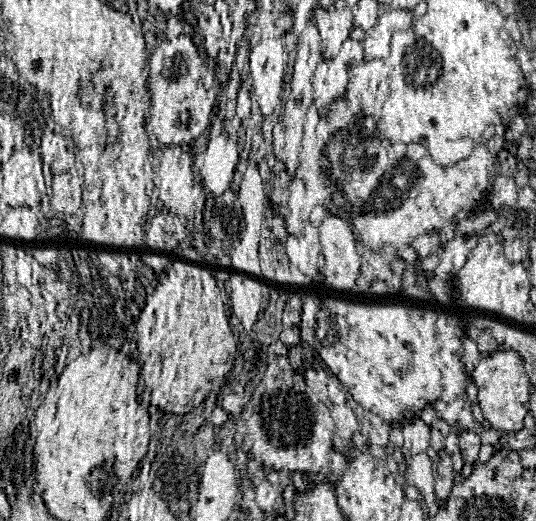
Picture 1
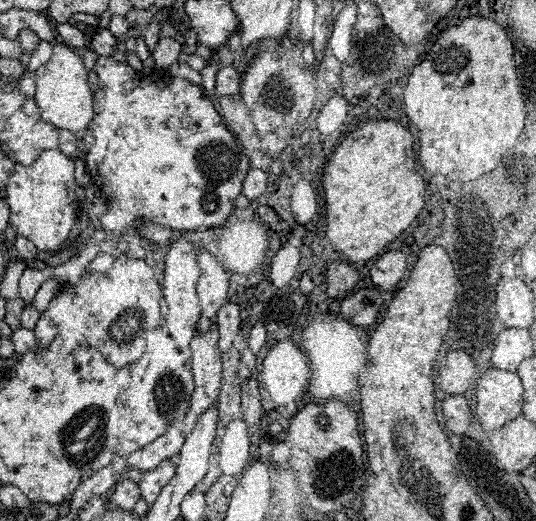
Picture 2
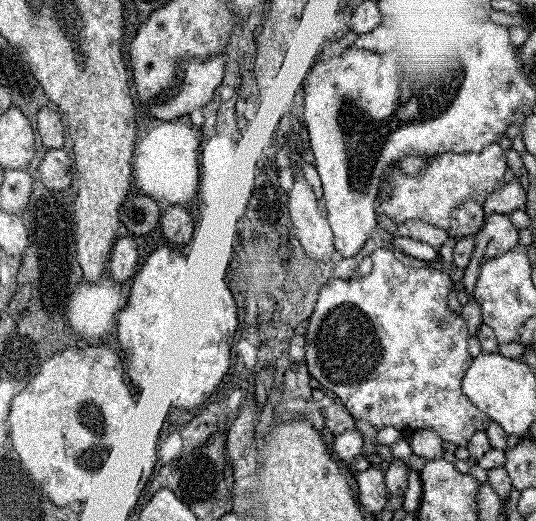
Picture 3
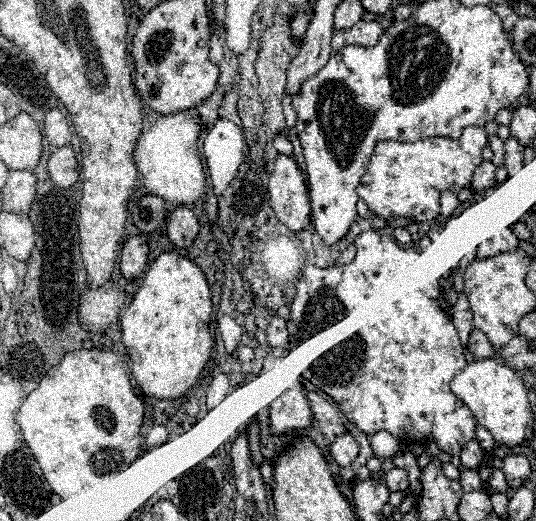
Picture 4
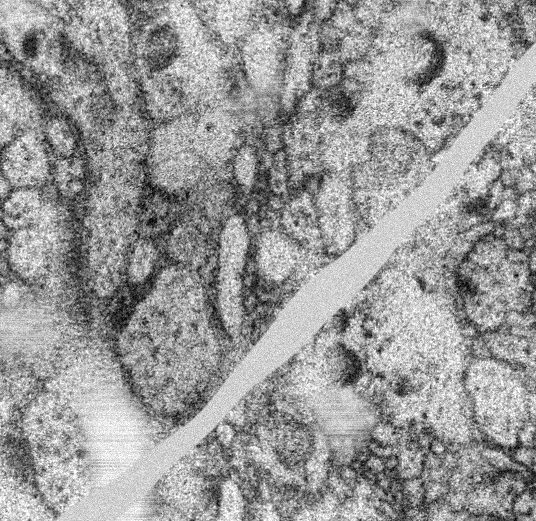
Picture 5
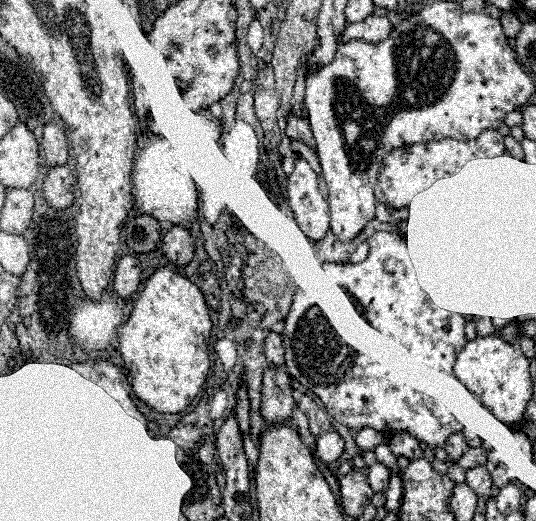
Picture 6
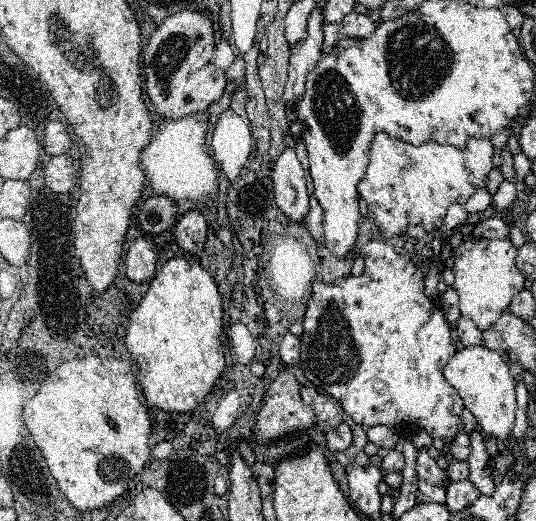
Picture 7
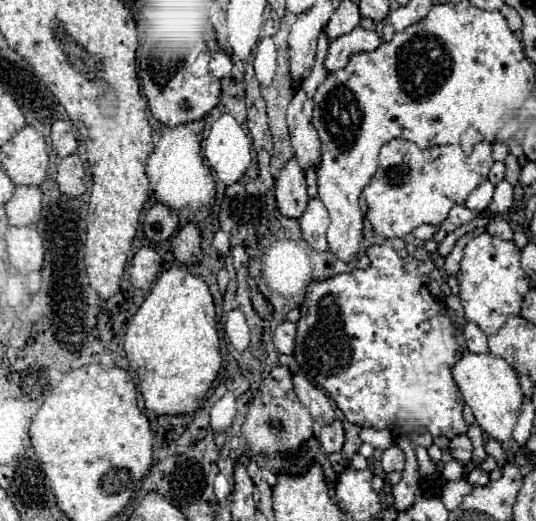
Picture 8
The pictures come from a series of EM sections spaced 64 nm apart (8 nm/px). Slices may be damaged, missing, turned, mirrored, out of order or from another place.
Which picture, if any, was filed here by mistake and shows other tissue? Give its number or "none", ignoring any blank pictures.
none

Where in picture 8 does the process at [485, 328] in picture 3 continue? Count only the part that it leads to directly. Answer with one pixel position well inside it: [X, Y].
[477, 342]

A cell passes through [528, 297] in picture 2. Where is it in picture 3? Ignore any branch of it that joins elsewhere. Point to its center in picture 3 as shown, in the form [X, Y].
[9, 230]

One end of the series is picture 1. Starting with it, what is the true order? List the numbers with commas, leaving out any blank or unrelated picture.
1, 5, 2, 8, 7, 4, 6, 3

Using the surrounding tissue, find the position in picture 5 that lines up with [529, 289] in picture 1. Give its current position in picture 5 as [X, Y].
[528, 271]

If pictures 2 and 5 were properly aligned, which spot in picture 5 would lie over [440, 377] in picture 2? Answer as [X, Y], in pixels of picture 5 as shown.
[82, 168]

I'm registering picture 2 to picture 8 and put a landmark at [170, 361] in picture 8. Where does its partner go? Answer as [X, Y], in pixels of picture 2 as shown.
[378, 178]

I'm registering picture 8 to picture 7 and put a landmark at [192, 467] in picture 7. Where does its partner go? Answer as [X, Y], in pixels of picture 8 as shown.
[194, 464]

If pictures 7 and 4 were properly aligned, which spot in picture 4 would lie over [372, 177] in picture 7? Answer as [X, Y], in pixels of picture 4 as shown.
[370, 176]

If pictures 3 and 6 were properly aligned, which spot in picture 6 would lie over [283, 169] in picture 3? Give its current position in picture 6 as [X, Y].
[285, 155]

